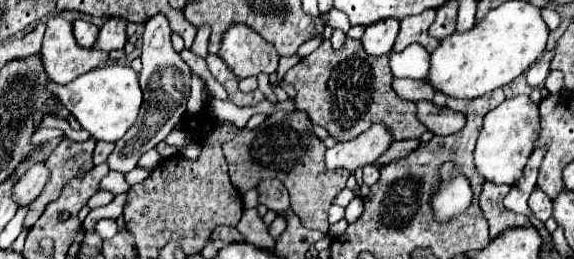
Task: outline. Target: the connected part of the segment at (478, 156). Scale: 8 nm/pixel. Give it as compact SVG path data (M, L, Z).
M527 95L505 99L503 105L493 109L485 117L475 149L475 167L487 181L513 185L523 175L523 167L527 165L537 139L539 139L539 107Z

